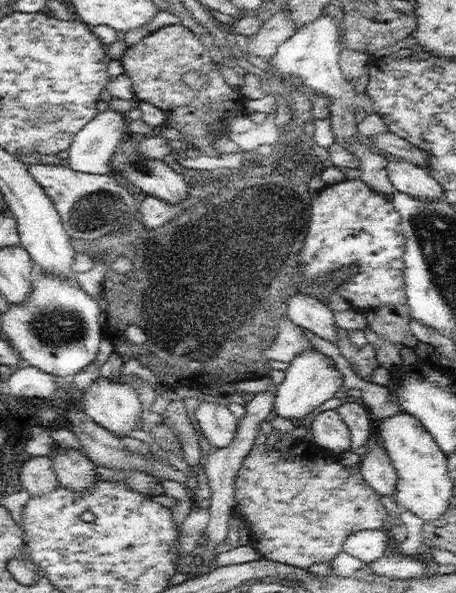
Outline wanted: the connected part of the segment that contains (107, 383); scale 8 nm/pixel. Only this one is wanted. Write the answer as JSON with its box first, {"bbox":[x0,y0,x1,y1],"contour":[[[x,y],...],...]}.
{"bbox":[83,375,142,438],"contour":[[[99,375],[84,391],[83,408],[96,423],[120,438],[121,434],[134,430],[135,424],[142,418],[142,409],[138,405],[136,394],[136,390],[130,385],[119,381],[113,382],[110,378]]]}

